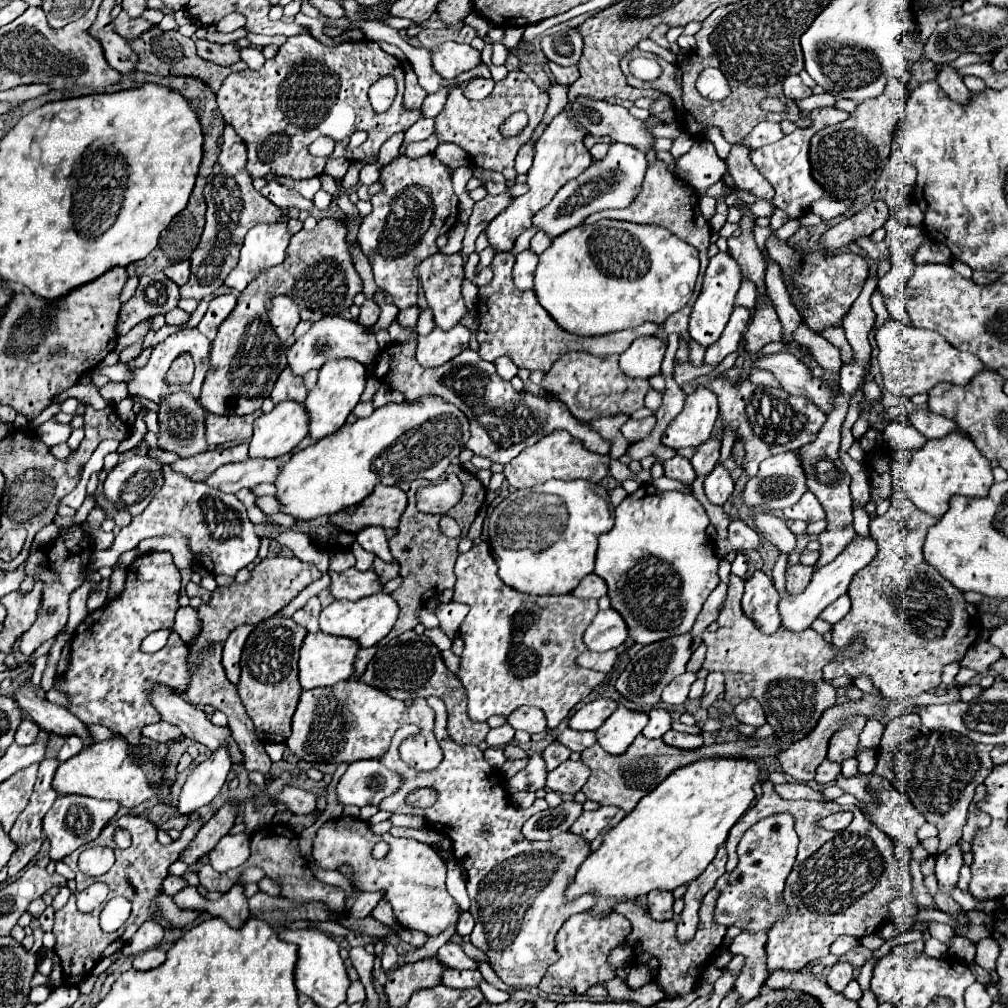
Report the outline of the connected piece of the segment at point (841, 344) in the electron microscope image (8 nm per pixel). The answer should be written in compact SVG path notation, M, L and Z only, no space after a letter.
M830 326L830 330L822 330L822 336L828 342L832 342L838 350L842 350L842 362L850 362L852 360L852 350L850 350L850 344L846 342L842 326Z

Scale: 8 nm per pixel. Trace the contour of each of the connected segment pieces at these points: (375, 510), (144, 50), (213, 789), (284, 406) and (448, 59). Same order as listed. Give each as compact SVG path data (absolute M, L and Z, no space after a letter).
M380 484L366 500L362 500L362 504L354 514L338 512L330 520L338 524L342 530L354 534L364 526L372 526L372 524L382 528L396 528L406 506L408 506L408 498L398 486Z
M152 26L150 30L142 32L138 38L126 40L130 44L130 48L138 54L138 62L136 62L136 70L144 70L144 72L152 72L152 74L160 74L160 76L168 76L168 74L184 74L184 76L196 76L202 78L204 82L208 82L214 92L218 92L222 80L230 74L230 72L240 72L248 69L244 62L236 62L234 66L218 66L214 62L206 62L204 58L198 58L196 46L192 38L182 36L178 30L170 30L164 32L160 30L160 26Z
M224 746L218 748L206 762L200 762L196 768L192 768L186 784L182 786L178 810L182 814L188 814L210 804L224 786L230 768L230 752Z
M286 400L254 422L250 458L276 458L292 452L308 434L310 414L302 402Z
M442 42L432 50L432 66L444 78L456 78L480 64L480 52L470 44Z

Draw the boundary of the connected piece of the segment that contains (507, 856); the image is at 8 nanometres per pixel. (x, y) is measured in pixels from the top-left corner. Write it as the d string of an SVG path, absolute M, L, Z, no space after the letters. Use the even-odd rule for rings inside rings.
M430 696L428 704L436 712L434 734L444 758L438 768L430 772L418 772L406 766L398 756L398 746L406 736L417 734L419 729L414 724L398 728L380 762L402 778L402 786L390 794L390 798L380 802L380 810L422 816L428 826L450 836L454 856L458 856L462 868L466 870L470 914L476 920L470 942L486 952L494 972L504 984L536 986L546 974L546 968L558 960L558 952L554 950L554 936L558 928L568 916L588 910L594 904L594 894L582 894L578 904L566 904L566 886L574 880L578 866L590 856L590 842L570 831L554 836L545 844L543 841L526 840L520 828L531 816L549 807L546 800L536 799L528 808L510 804L507 794L504 794L504 776L498 776L498 770L484 760L480 748L456 744L446 734L444 702ZM416 786L432 786L438 790L436 804L430 808L408 806L404 798ZM482 826L488 828L488 838L480 836Z

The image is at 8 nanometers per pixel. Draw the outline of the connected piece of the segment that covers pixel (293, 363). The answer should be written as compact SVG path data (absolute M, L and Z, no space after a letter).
M324 316L318 322L314 322L312 328L302 338L298 338L294 346L288 350L288 366L296 376L304 376L308 370L320 368L330 358L354 358L362 362L366 368L372 368L378 352L380 348L370 328L340 316Z

